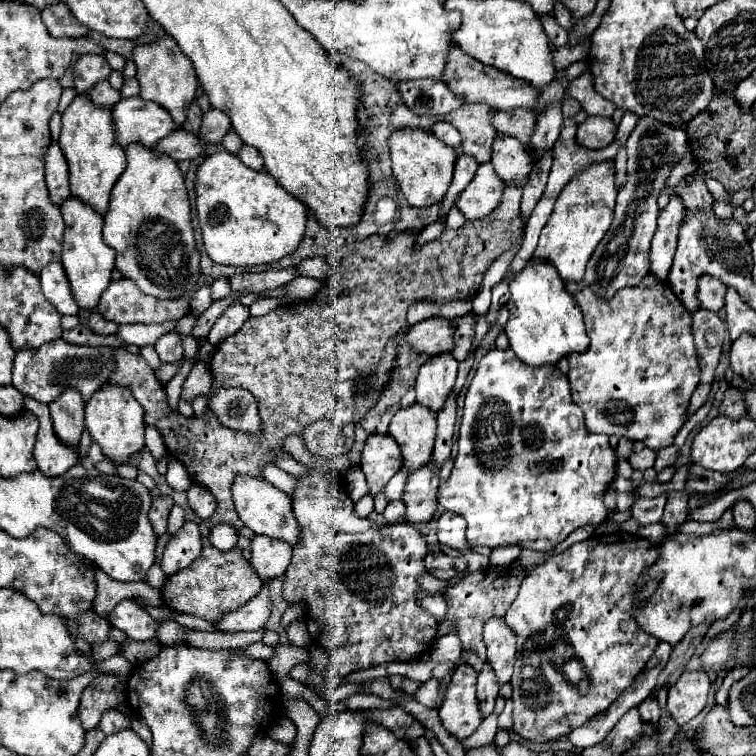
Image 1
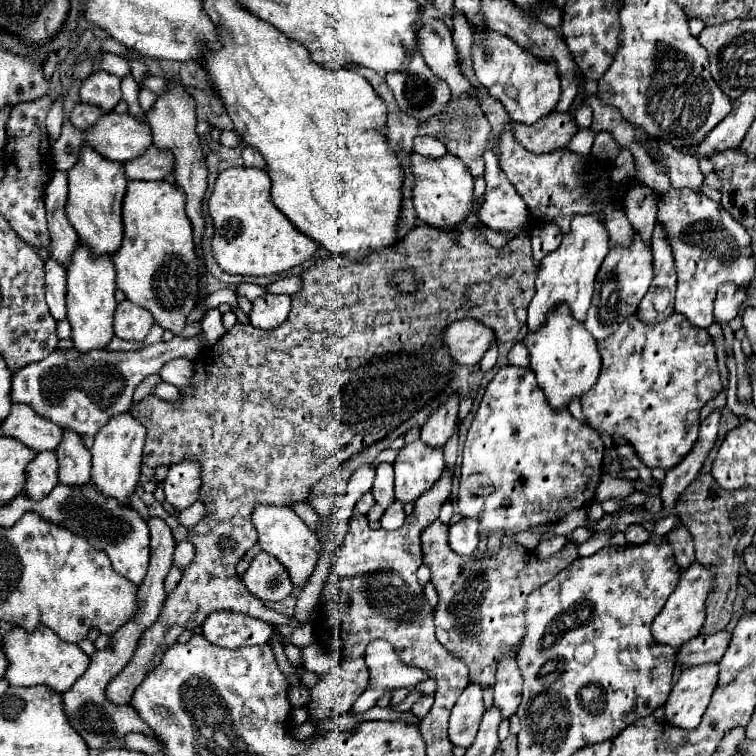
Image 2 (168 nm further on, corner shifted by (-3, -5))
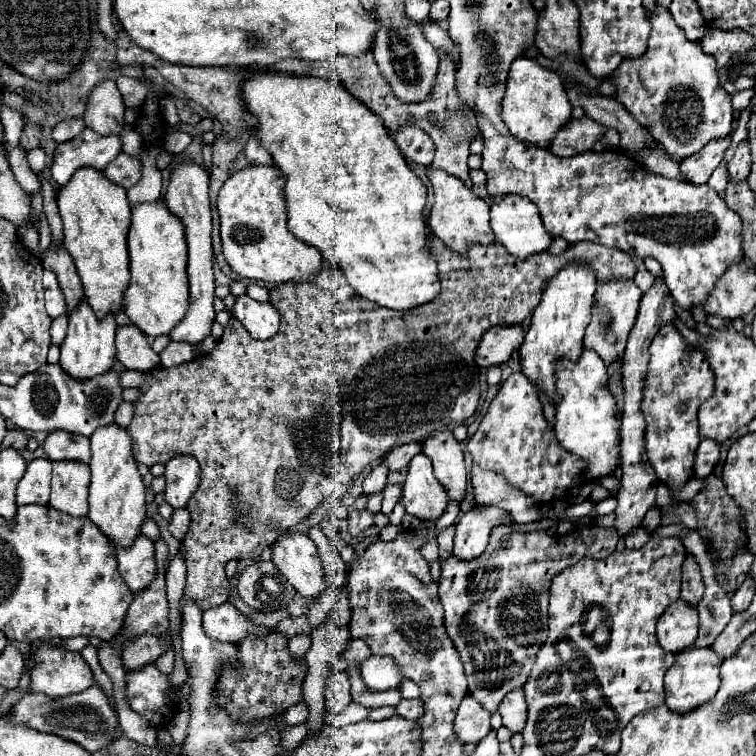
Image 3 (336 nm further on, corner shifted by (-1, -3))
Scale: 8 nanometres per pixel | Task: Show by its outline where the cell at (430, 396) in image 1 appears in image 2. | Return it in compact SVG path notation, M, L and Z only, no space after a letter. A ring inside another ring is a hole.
M458 393L444 397L440 407L436 411L432 411L428 415L426 423L422 425L420 439L424 439L428 445L444 445L456 427L458 401L460 401Z

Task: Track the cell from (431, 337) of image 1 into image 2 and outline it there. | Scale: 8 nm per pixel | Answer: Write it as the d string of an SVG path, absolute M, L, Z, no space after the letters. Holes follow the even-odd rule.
M460 319L442 333L442 345L448 349L450 357L460 365L476 365L484 357L494 331L480 321Z

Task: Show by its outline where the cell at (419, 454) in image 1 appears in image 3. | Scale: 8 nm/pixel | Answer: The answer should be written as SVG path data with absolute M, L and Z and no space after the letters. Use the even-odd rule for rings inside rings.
M418 453L408 465L408 477L404 483L404 507L420 521L436 521L442 517L448 495L432 473L432 461Z

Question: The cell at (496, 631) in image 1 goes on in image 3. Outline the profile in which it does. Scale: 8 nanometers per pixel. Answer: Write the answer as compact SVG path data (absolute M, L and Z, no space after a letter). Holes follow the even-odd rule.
M512 691L504 697L500 705L500 715L504 721L504 727L508 727L512 733L522 733L526 727L526 701L524 691Z

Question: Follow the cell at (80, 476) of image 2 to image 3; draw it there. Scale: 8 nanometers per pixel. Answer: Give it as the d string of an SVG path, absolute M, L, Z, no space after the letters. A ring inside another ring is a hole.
M54 461L50 507L72 515L86 517L88 513L90 469L78 461Z

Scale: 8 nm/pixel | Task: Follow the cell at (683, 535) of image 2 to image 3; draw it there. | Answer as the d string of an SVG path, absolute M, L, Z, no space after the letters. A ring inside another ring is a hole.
M686 555L686 561L682 565L682 593L680 599L684 599L688 605L696 607L702 601L704 595L704 581L700 575L700 567L692 555Z

